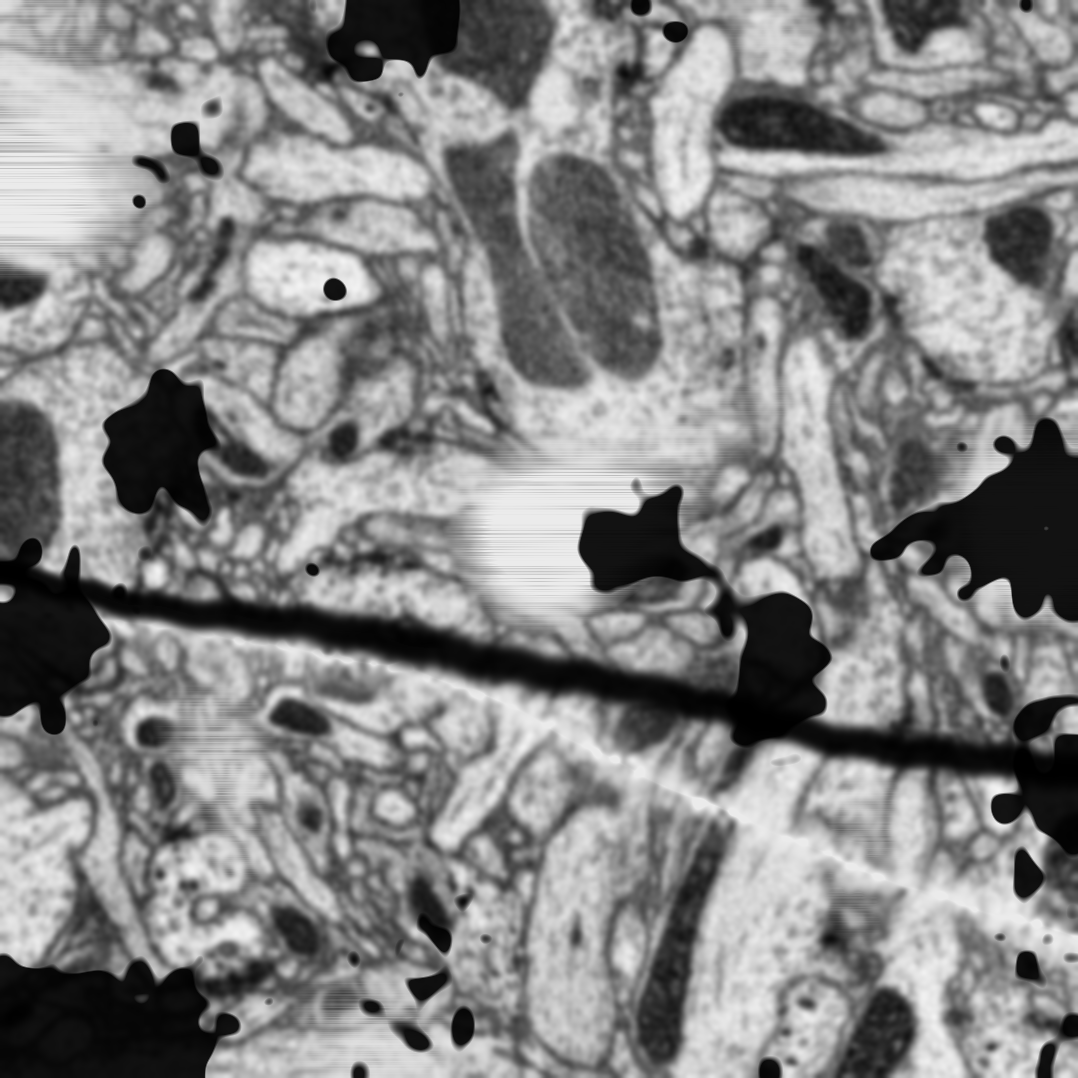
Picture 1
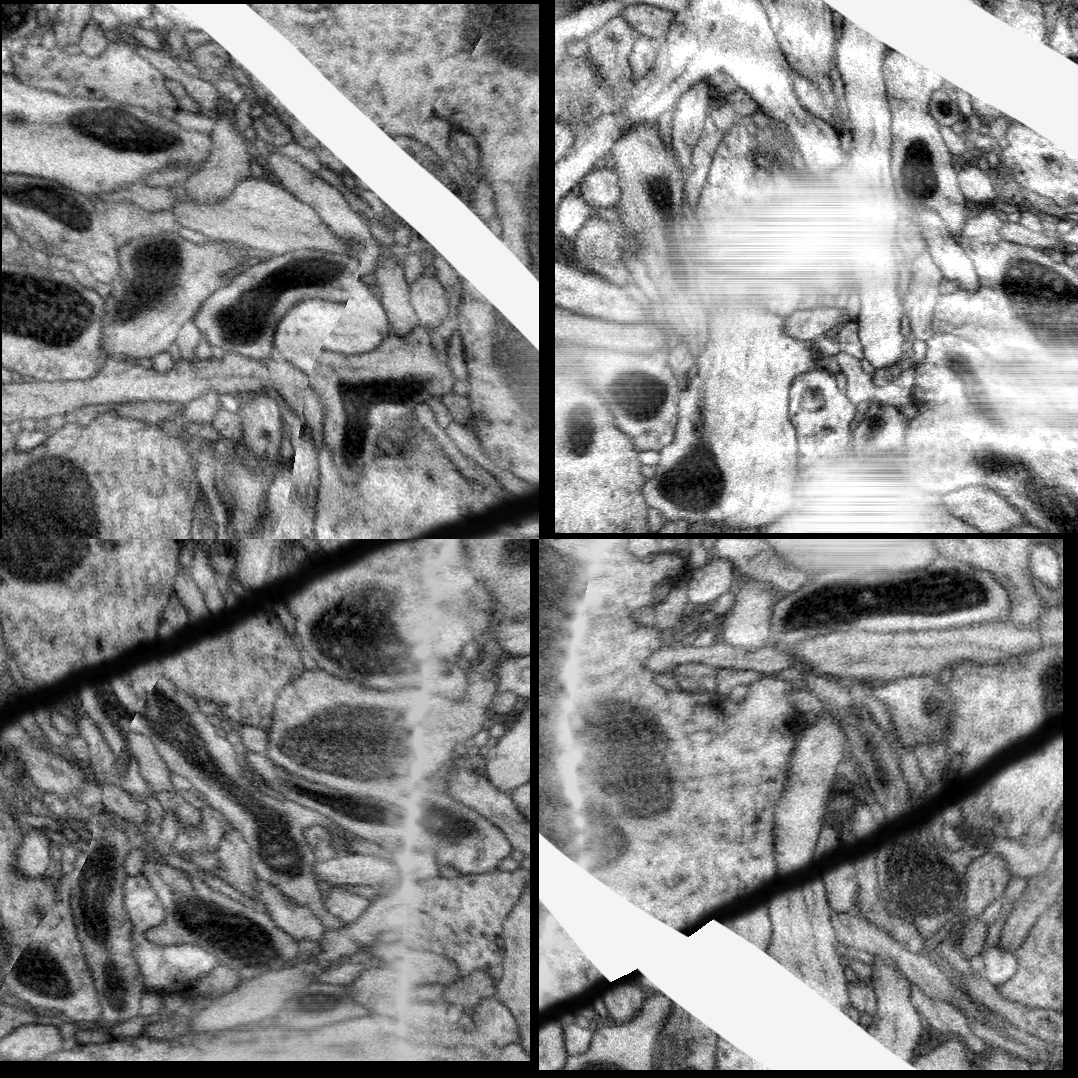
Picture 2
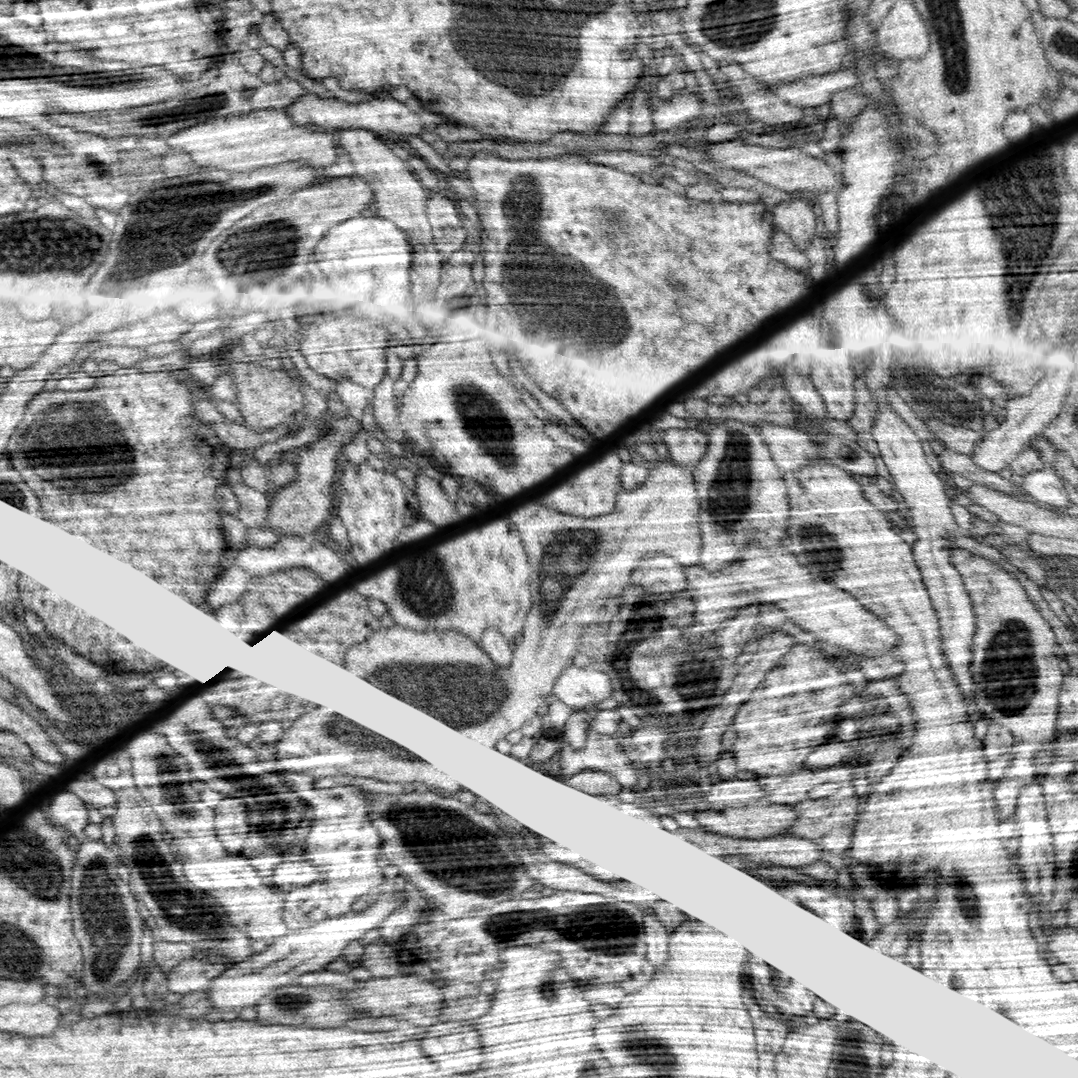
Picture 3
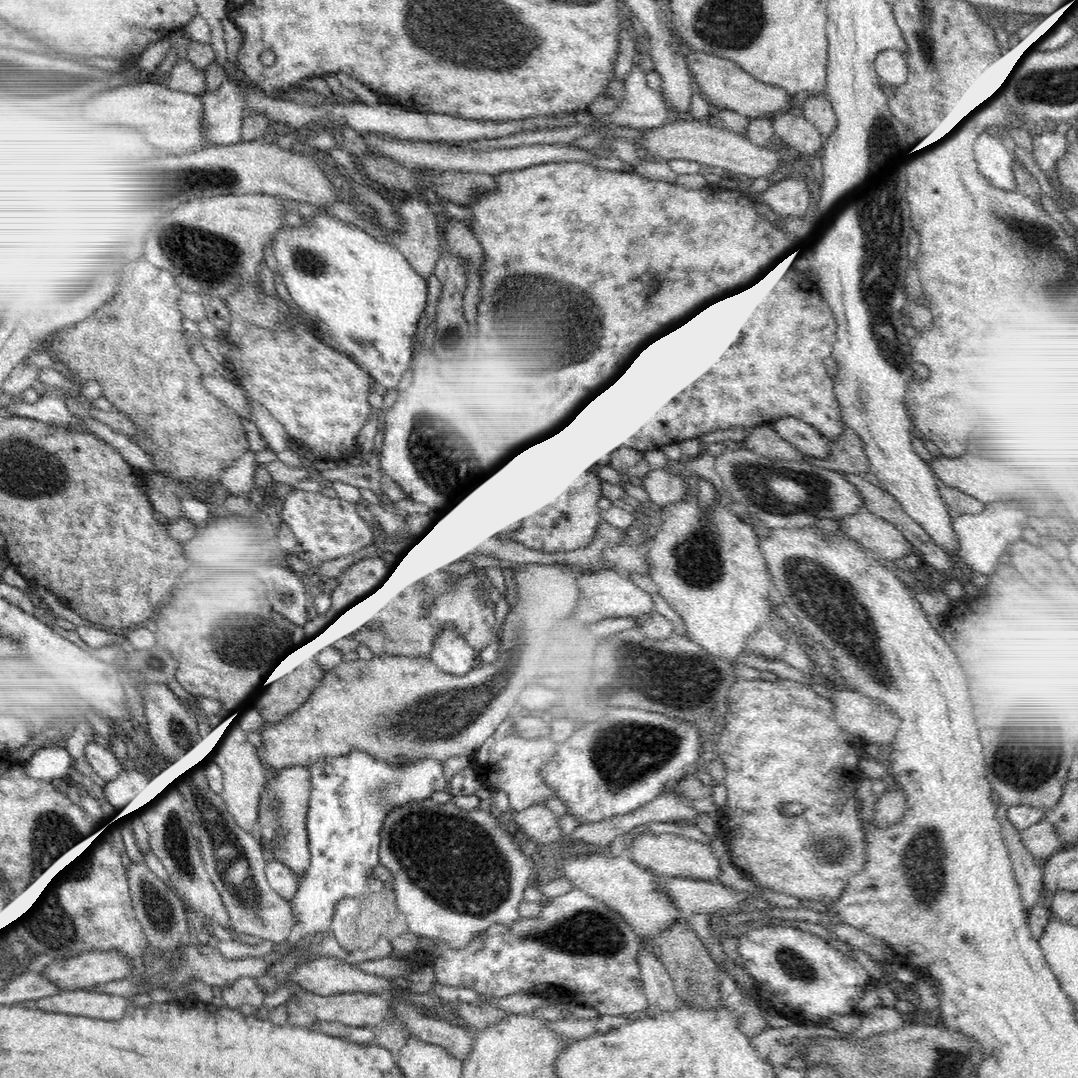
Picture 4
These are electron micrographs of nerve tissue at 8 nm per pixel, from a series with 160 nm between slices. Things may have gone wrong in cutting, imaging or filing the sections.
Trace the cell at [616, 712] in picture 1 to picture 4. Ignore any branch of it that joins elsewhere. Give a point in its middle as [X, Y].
[544, 827]

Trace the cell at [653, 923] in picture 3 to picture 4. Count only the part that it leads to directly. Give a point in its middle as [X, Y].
[659, 984]

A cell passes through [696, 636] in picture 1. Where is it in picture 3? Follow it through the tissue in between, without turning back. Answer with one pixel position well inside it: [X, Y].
[662, 577]

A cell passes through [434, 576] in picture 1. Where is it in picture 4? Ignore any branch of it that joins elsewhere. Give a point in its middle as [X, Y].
[413, 610]

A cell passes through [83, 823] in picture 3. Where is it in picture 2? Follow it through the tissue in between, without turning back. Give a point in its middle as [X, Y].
[32, 860]

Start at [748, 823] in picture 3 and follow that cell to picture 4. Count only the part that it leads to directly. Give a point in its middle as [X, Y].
[668, 855]

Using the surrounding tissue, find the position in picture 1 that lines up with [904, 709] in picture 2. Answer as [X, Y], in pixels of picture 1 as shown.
[848, 241]

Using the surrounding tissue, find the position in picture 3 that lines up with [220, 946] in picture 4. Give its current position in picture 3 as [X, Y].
[184, 950]

